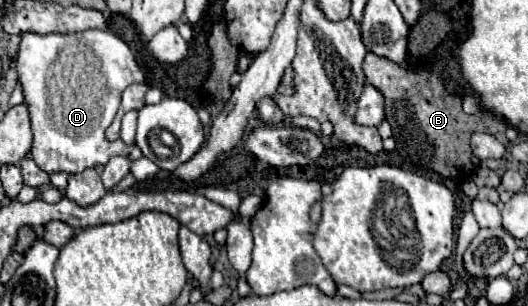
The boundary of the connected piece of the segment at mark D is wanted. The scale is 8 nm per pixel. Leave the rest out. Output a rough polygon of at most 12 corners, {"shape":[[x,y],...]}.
{"shape":[[98,28],[24,32],[16,70],[44,172],[104,166],[144,72]]}

